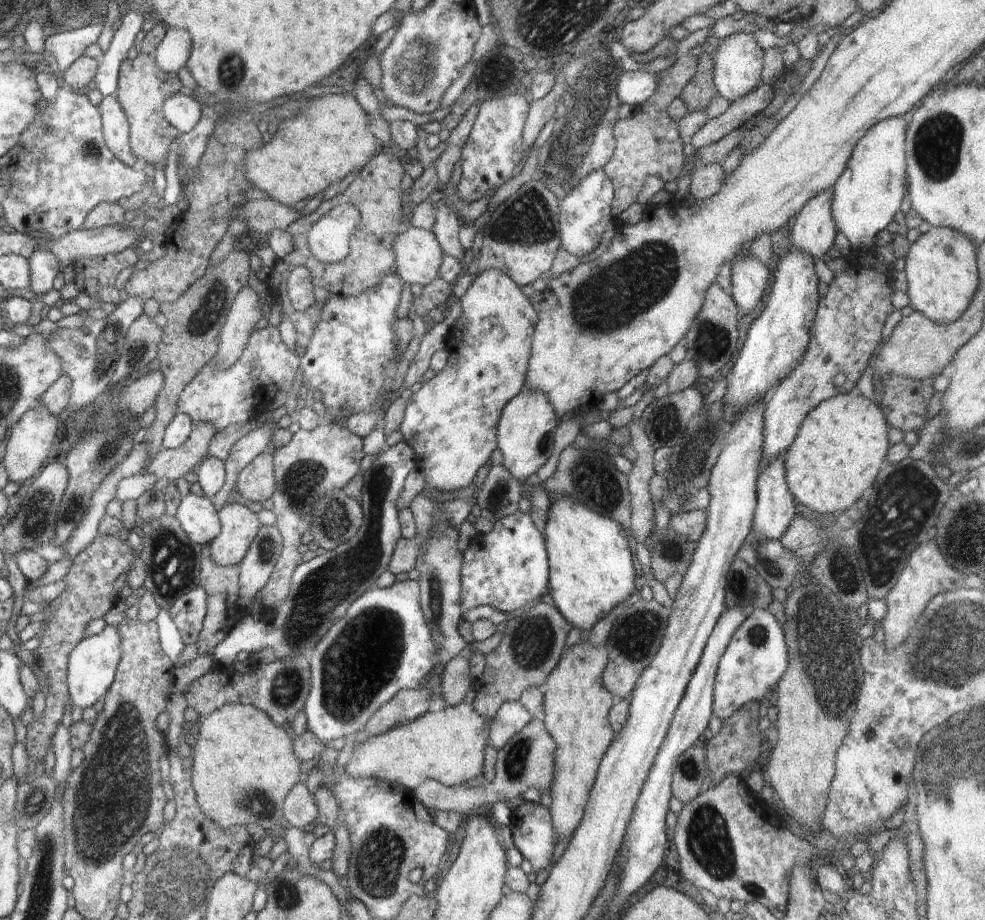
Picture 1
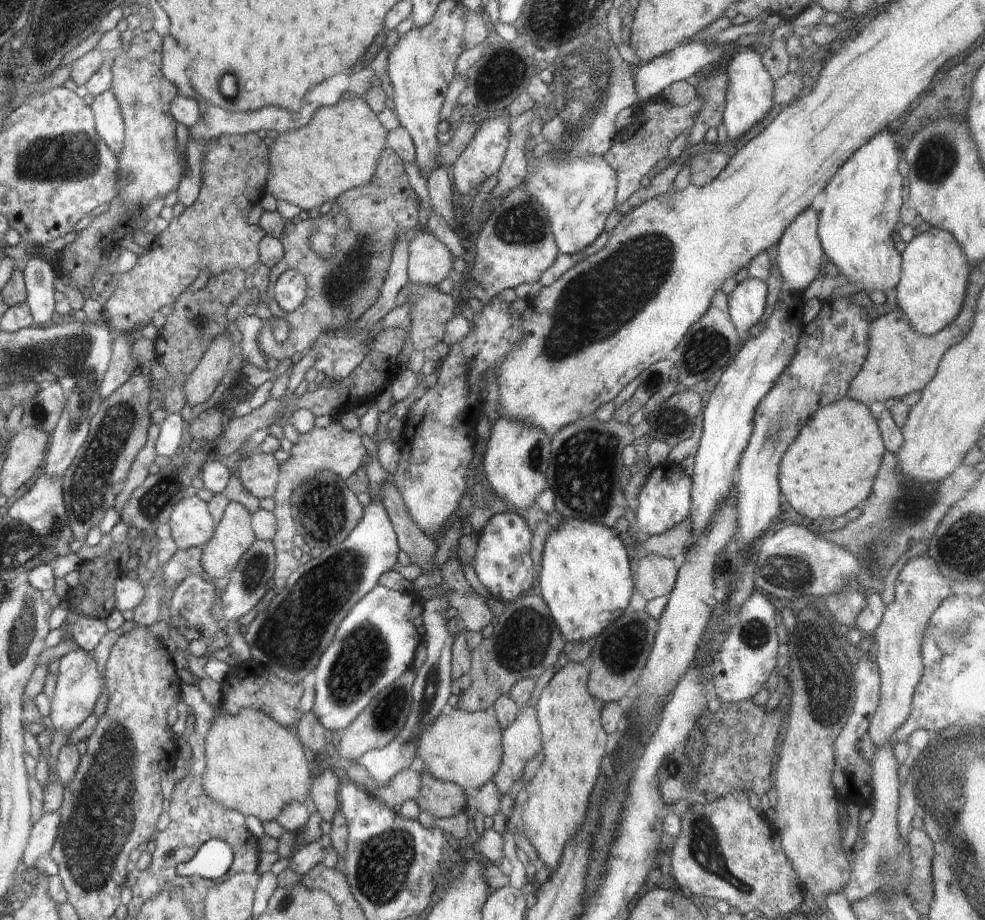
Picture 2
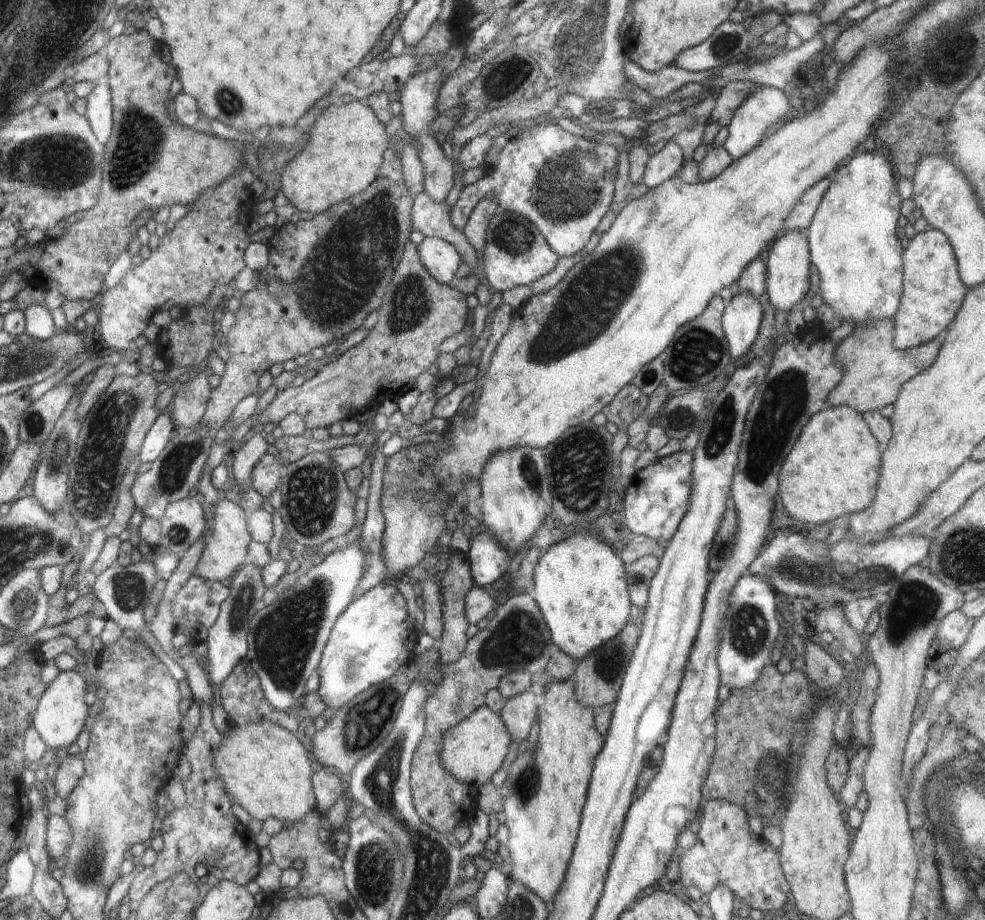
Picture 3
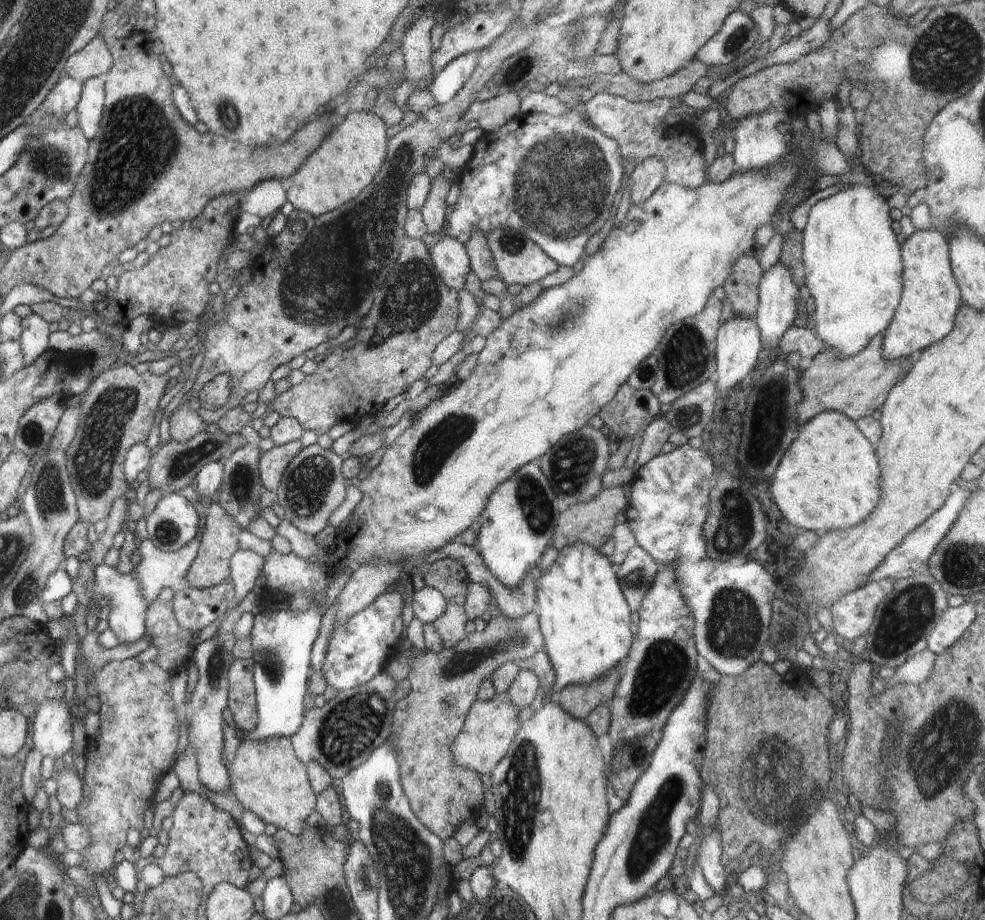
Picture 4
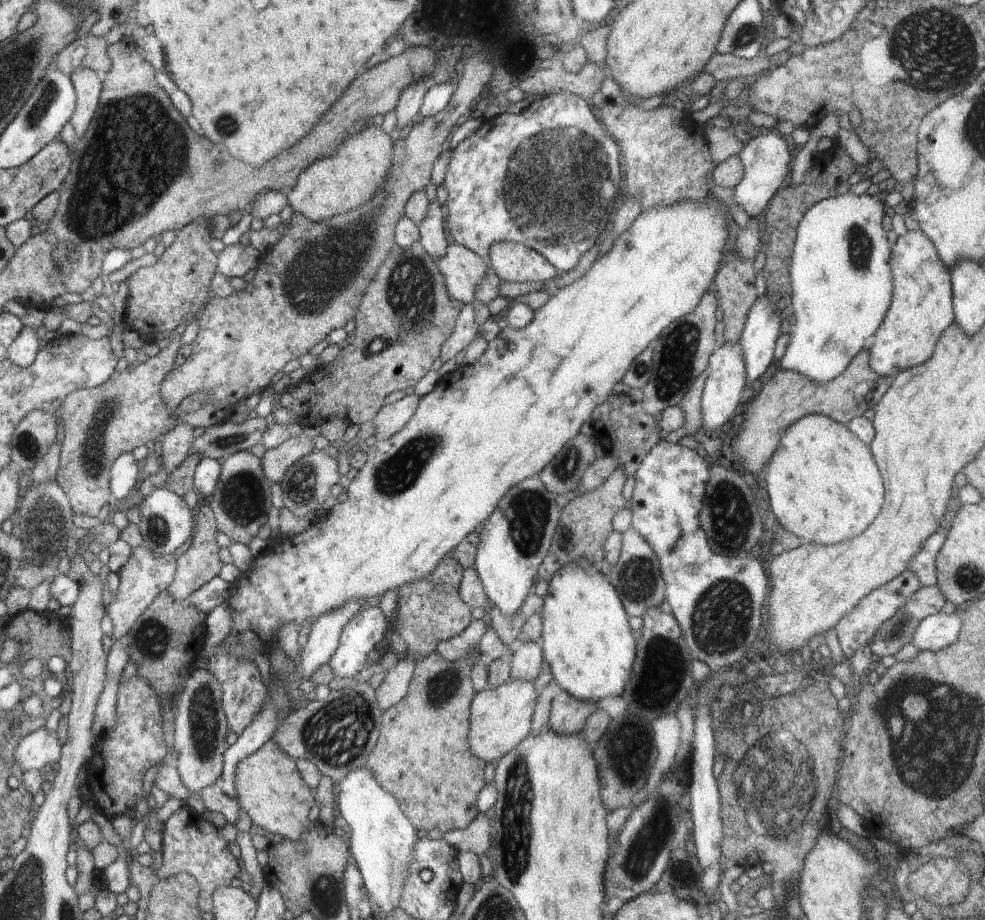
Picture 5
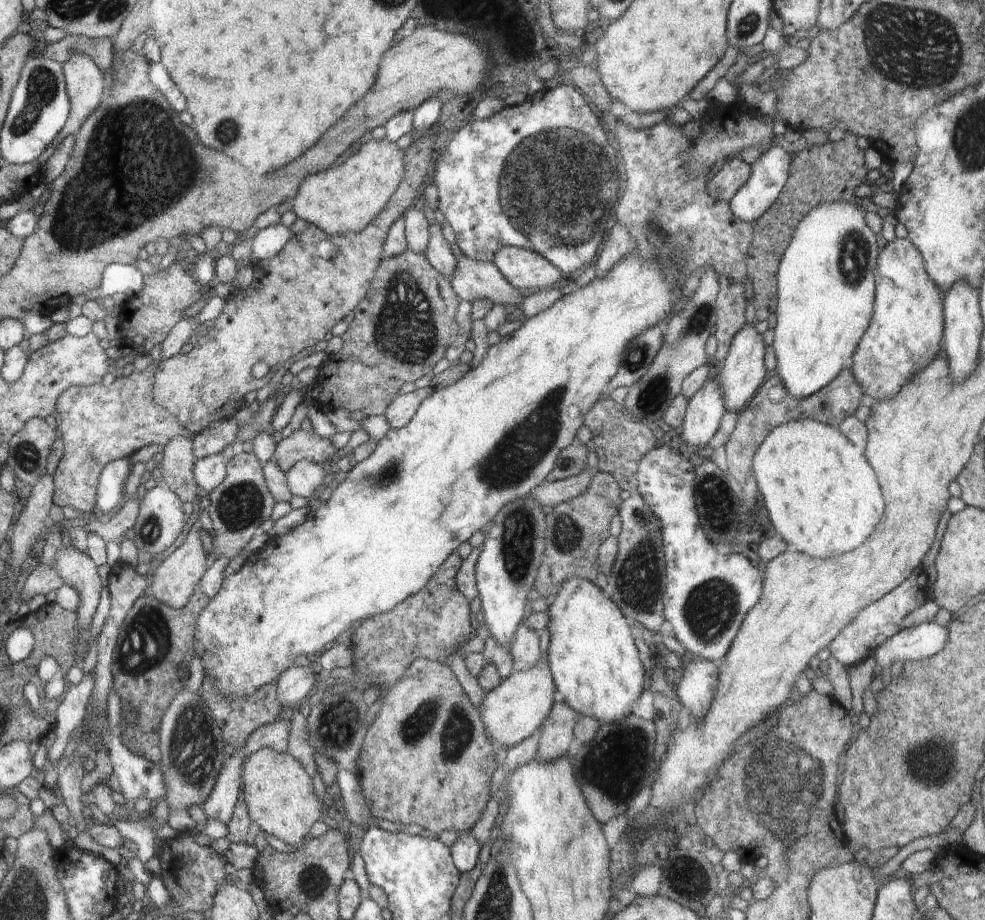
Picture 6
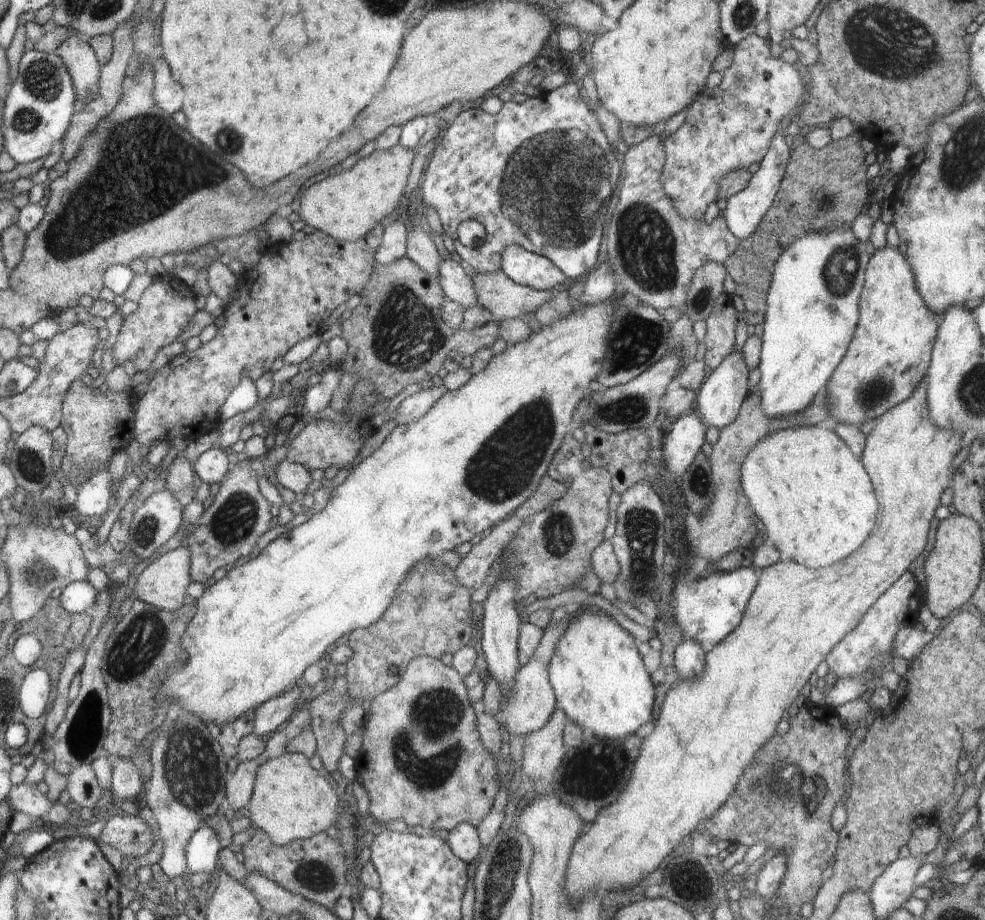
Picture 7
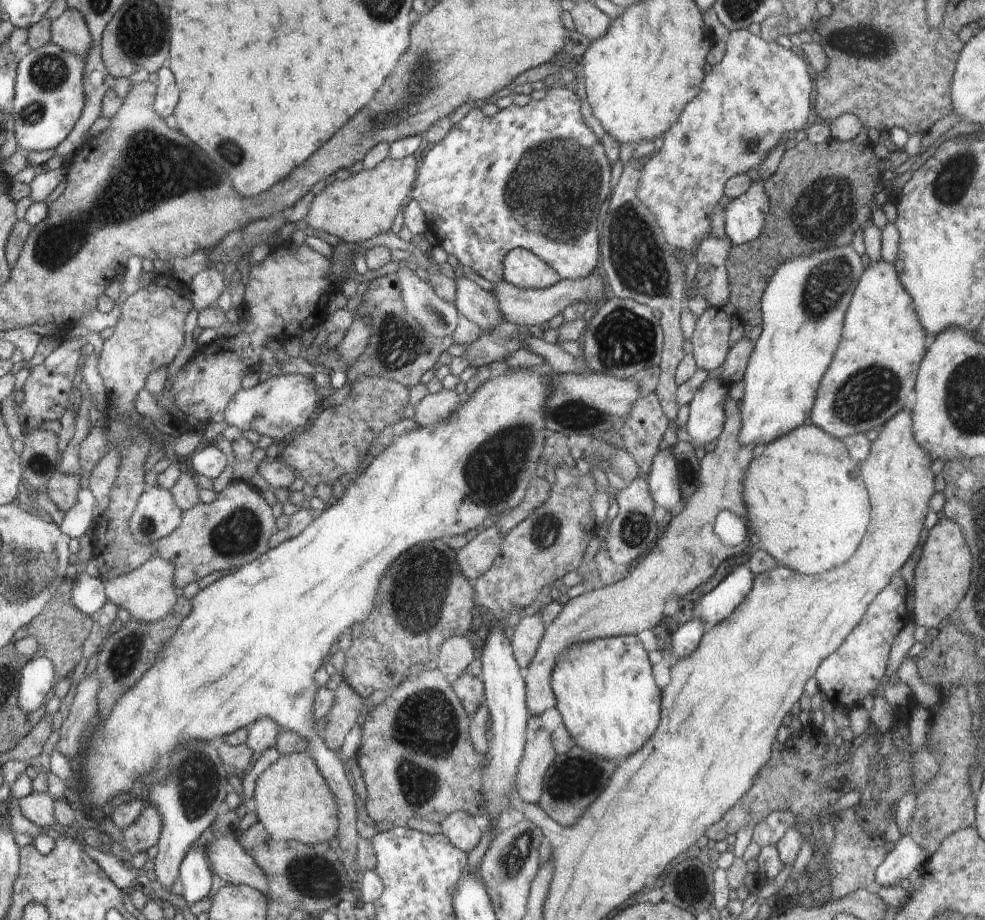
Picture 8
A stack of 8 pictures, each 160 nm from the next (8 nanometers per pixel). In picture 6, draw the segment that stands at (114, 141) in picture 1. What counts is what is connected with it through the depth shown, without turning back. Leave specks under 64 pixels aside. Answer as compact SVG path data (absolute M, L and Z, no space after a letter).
M76 53L62 65L66 74L68 97L71 99L71 110L64 128L52 141L55 149L65 137L79 131L90 113L100 104L103 90L107 86L103 72L86 55Z

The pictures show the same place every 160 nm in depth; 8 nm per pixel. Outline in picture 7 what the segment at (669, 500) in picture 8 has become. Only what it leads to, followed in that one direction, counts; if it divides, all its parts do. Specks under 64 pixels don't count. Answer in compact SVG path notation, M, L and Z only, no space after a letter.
M695 409L681 415L664 438L662 455L666 469L670 468L674 474L682 474L700 452L708 428Z

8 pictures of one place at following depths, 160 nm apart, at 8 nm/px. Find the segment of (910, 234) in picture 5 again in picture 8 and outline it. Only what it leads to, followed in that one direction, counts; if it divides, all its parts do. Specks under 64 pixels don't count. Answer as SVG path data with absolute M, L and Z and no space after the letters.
M882 258L871 262L854 289L844 317L840 344L820 381L808 423L840 440L873 428L880 430L887 420L912 404L919 364L926 354L929 340L895 266Z

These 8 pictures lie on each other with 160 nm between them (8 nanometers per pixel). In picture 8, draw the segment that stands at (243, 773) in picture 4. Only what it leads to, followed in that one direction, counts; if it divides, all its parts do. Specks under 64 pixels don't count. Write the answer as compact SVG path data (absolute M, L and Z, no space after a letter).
M308 751L281 755L257 778L253 794L254 805L259 821L276 841L300 841L307 845L328 842L332 836L339 834L339 808L327 779L318 772L313 758L308 758Z

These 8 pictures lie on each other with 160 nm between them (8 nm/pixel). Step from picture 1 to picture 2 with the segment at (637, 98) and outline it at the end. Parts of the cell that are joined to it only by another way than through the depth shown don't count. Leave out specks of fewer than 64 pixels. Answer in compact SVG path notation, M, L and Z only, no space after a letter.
M697 42L684 43L647 63L640 64L638 72L633 76L638 101L641 100L646 103L648 100L658 98L664 89L667 89L675 82L692 81L696 72L702 70L704 66L713 64L716 67L720 62L722 52L724 52L724 46L709 46Z

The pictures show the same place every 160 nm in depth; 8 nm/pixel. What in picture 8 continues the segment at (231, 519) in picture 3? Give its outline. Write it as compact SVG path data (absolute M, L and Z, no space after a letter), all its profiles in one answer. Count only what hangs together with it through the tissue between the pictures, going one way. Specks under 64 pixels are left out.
M151 557L135 571L109 579L100 578L105 588L105 595L113 605L125 608L131 617L142 622L152 622L164 618L176 606L176 590L174 590L175 564L164 557Z

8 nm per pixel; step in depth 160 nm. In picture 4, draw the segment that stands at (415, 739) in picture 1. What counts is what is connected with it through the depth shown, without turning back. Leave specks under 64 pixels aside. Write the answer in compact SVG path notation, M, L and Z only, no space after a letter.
M506 694L496 695L489 701L481 701L477 698L467 712L462 730L452 741L453 762L478 774L490 775L496 764L504 758L516 736L519 729L517 722L519 713L520 711L513 706Z

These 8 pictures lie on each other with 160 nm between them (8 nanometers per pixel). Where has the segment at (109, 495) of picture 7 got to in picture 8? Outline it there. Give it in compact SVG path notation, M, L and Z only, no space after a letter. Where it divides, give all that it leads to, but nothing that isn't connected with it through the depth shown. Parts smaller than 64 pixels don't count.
M85 484L79 490L78 500L70 511L66 511L60 528L73 539L79 539L93 524L95 496Z

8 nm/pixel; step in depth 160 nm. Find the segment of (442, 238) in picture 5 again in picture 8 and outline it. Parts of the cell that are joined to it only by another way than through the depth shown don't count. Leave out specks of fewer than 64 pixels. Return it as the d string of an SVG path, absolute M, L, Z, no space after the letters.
M462 277L457 281L455 307L460 315L476 323L483 331L489 331L503 320L494 295L482 289L474 281Z

